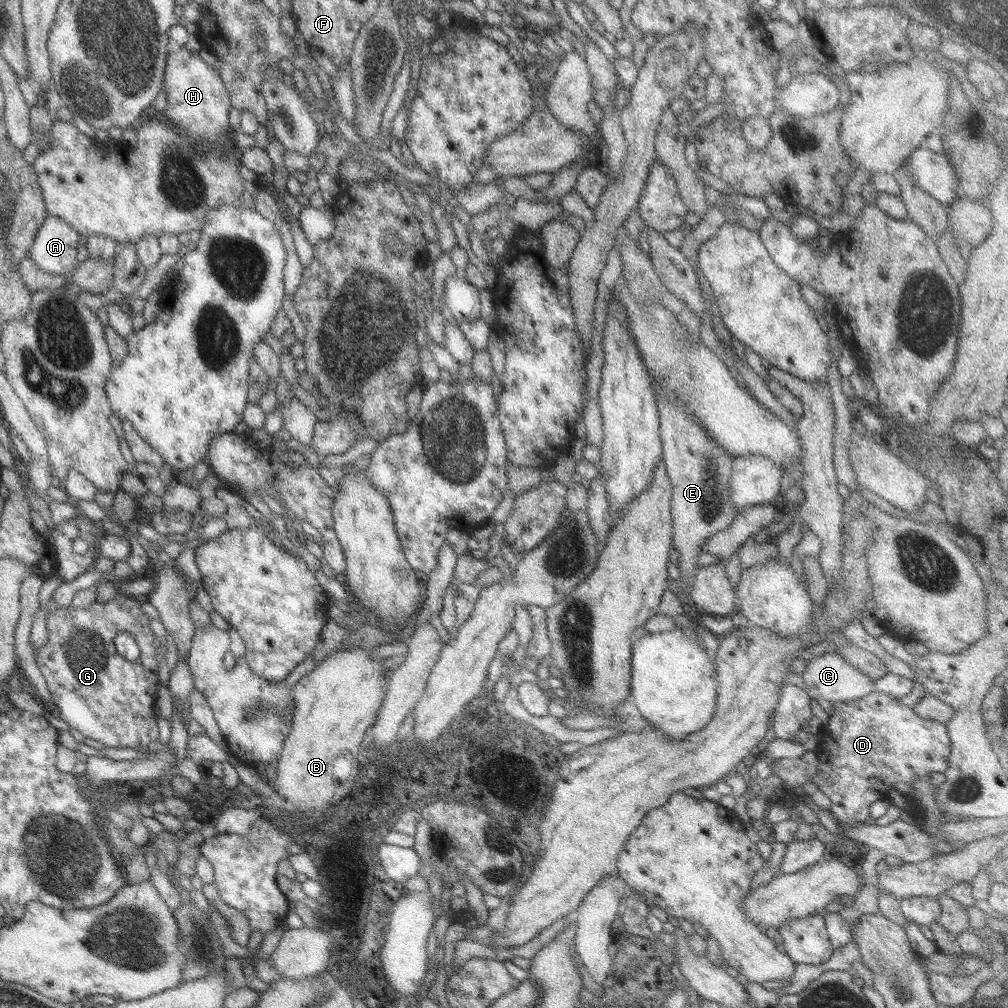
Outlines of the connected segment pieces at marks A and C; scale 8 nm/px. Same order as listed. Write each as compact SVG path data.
M48 214L29 246L31 262L43 272L65 276L78 264L76 248L80 237L59 217Z
M835 652L806 660L799 675L810 700L823 699L831 705L855 701L873 691L873 680L855 670Z

